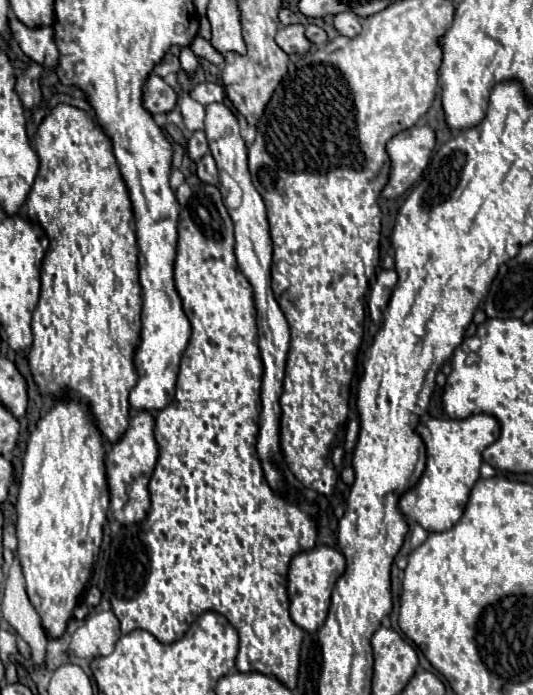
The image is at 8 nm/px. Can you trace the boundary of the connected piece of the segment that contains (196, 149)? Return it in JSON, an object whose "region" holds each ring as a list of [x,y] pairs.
{"region":[[[197,130],[189,136],[189,142],[187,142],[187,152],[191,156],[191,160],[199,160],[201,156],[205,156],[209,152],[209,146],[207,146],[207,138],[205,138],[205,132],[203,130]]]}

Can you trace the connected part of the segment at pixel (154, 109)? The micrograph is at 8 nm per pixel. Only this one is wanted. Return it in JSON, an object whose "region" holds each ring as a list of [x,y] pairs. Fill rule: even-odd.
{"region":[[[151,72],[143,86],[143,106],[151,114],[157,114],[157,112],[165,114],[165,112],[173,110],[175,104],[177,104],[177,96],[175,96],[173,88],[169,84],[165,84],[163,78],[159,78],[157,74]]]}

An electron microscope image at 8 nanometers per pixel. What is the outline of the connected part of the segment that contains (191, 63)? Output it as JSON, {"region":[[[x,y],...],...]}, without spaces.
{"region":[[[183,48],[179,60],[181,60],[181,70],[183,70],[189,78],[193,78],[193,76],[195,76],[195,70],[197,70],[197,66],[199,66],[199,60],[197,60],[197,56],[191,52],[191,48]]]}

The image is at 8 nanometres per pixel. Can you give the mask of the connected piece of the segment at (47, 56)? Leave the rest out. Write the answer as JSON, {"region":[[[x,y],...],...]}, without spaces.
{"region":[[[15,16],[9,18],[9,28],[11,36],[15,42],[21,46],[21,50],[33,58],[37,64],[45,68],[55,68],[57,66],[57,46],[53,40],[53,28],[51,26],[37,26],[29,28]]]}

